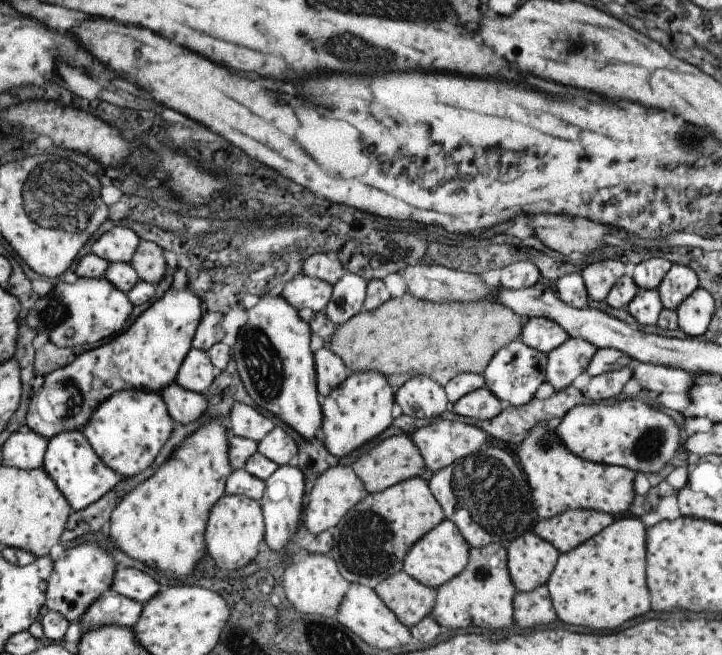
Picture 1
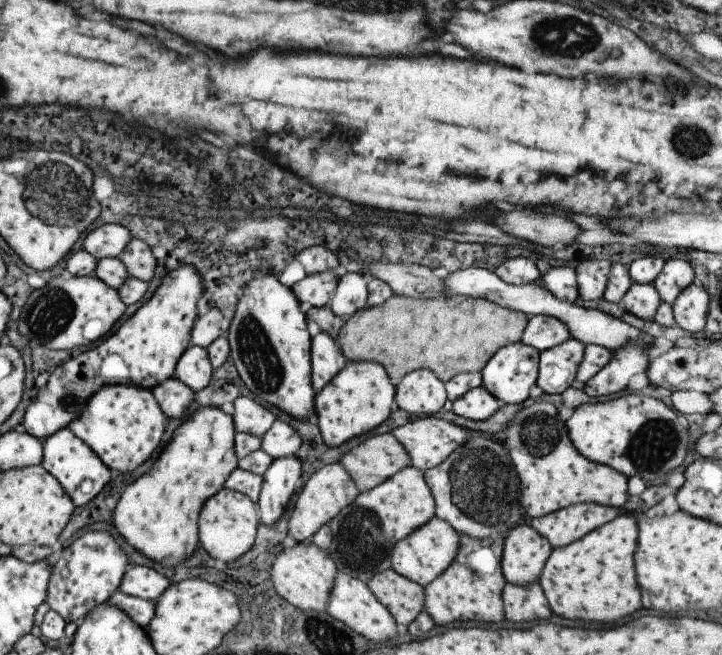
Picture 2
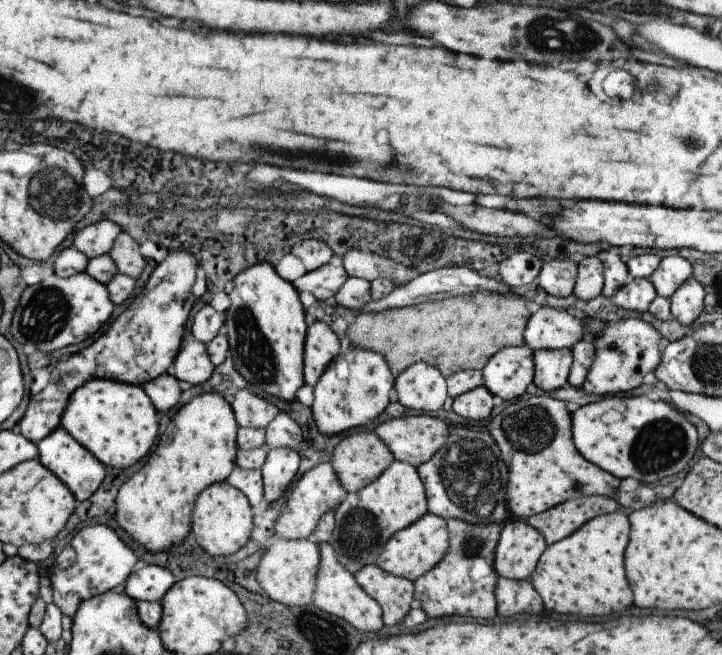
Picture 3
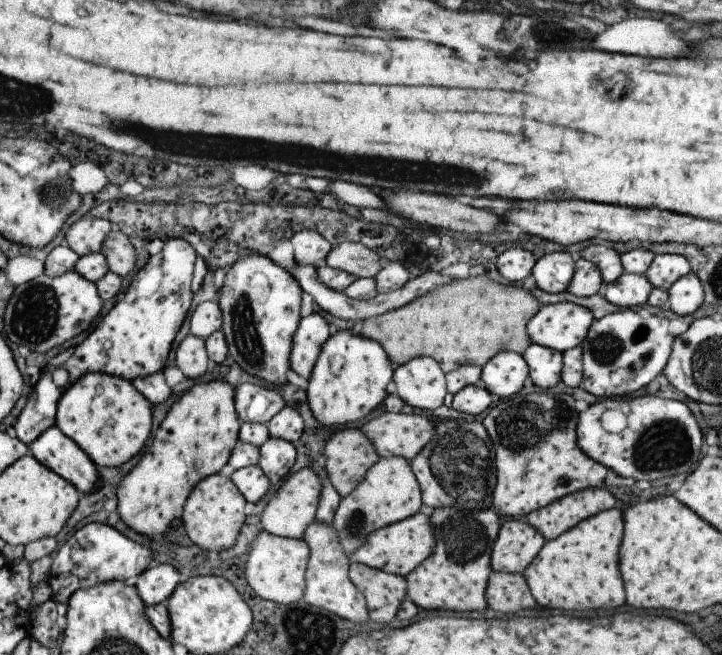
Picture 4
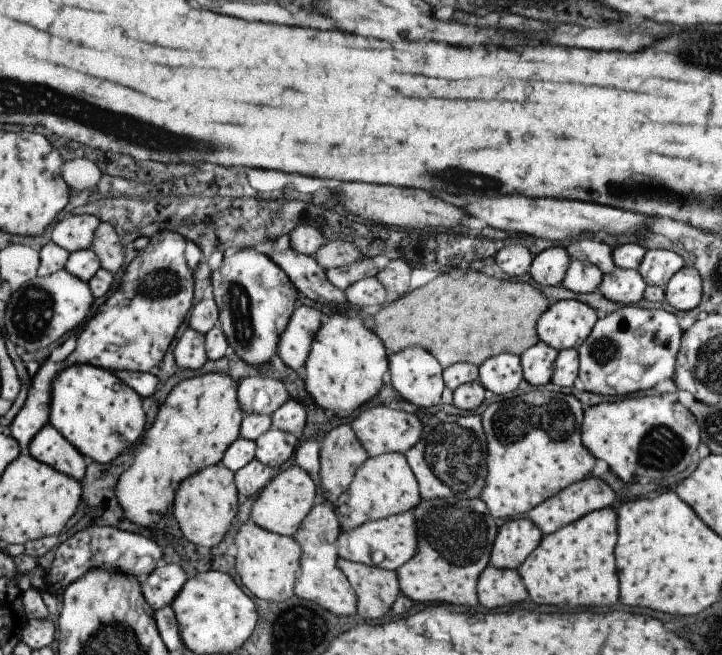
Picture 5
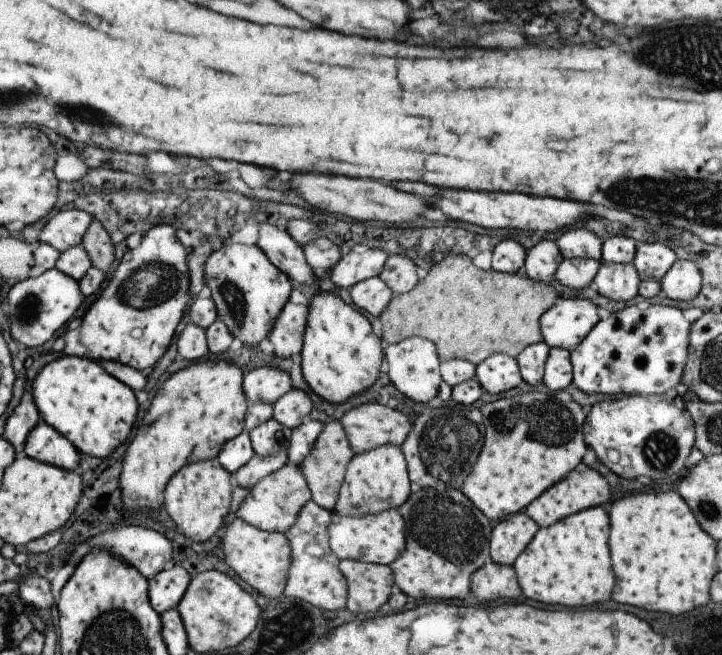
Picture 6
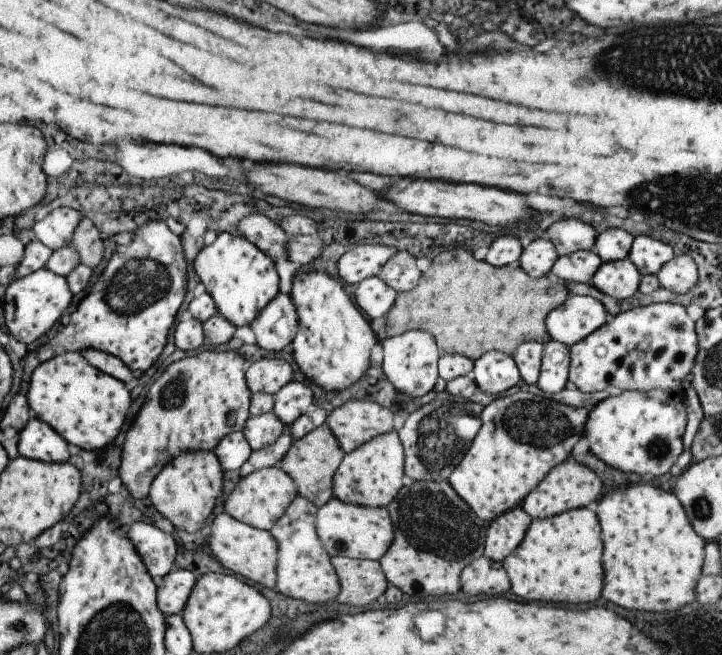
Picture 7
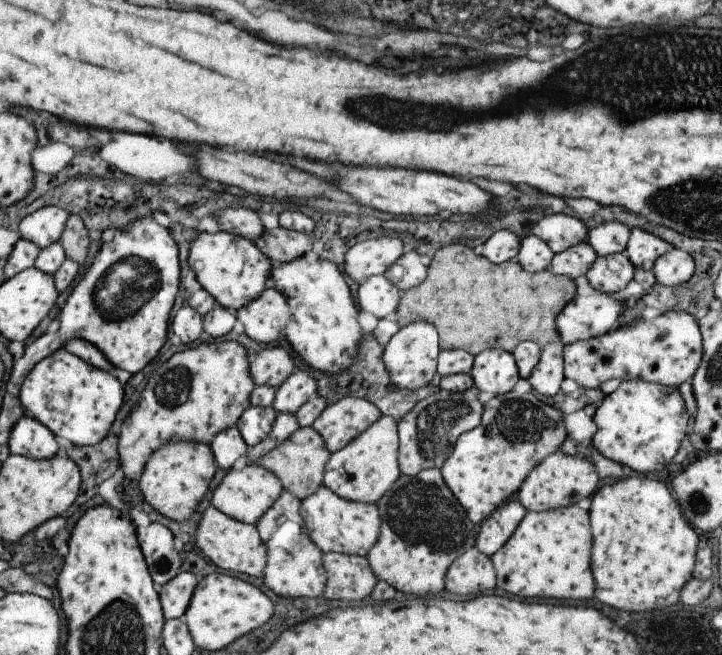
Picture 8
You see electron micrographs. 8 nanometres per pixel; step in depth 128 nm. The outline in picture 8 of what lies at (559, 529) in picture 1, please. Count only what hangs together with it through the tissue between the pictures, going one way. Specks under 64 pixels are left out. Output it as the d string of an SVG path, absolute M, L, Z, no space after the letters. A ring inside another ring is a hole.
M559 451L546 456L532 468L521 483L514 498L527 511L538 513L556 508L575 505L583 498L589 500L599 485L595 467L584 458L566 455Z

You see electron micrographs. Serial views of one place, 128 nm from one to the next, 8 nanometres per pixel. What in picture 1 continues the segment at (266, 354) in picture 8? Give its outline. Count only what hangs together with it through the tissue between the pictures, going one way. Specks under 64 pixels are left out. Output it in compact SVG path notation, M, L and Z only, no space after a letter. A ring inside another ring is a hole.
M234 402L228 412L229 430L236 437L258 443L275 426L267 416L245 403Z

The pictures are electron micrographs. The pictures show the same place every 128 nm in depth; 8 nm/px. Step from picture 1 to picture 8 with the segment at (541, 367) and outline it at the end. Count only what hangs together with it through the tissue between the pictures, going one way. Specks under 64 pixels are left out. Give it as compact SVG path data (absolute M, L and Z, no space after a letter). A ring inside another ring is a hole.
M501 349L478 352L468 374L474 388L493 396L509 392L520 378L513 355Z

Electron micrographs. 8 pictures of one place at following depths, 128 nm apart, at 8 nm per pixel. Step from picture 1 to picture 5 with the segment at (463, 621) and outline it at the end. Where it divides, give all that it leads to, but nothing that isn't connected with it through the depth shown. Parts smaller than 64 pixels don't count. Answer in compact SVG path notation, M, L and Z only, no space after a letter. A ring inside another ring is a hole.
M421 499L411 510L416 524L415 554L397 570L398 589L413 602L477 606L476 582L488 565L498 526L482 500Z

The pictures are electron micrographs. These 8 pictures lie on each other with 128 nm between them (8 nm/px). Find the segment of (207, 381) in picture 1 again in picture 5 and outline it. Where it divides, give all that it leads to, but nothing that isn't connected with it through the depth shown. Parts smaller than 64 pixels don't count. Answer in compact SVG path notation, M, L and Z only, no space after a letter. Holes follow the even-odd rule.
M187 329L173 348L175 364L179 369L196 371L208 361L204 349L204 335Z

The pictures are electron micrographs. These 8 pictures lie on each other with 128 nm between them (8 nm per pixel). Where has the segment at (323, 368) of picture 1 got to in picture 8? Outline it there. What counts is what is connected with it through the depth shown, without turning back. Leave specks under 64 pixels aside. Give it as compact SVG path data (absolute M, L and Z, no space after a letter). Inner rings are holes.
M268 287L244 307L233 312L245 328L251 342L263 346L273 344L291 316L285 297L275 288Z

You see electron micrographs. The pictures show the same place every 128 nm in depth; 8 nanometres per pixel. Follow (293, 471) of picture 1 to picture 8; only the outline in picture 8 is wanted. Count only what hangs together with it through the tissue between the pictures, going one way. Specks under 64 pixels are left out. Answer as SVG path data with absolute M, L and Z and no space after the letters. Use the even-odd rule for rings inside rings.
M248 406L235 423L243 442L250 448L260 443L271 430L276 412L272 407Z

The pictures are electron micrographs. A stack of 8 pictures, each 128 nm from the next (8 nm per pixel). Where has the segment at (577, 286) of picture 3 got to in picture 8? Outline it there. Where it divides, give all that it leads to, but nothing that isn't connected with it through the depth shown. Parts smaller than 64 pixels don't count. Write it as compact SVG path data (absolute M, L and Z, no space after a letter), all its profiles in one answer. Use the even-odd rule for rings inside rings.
M581 242L560 253L555 253L548 269L553 274L563 275L573 280L577 276L583 276L596 258L595 251L587 242Z

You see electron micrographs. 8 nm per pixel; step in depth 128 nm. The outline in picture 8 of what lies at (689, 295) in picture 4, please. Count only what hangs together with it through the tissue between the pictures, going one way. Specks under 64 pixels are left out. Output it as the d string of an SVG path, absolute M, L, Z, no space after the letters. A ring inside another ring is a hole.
M673 248L655 259L651 272L657 283L671 288L687 282L695 272L694 266L687 252Z

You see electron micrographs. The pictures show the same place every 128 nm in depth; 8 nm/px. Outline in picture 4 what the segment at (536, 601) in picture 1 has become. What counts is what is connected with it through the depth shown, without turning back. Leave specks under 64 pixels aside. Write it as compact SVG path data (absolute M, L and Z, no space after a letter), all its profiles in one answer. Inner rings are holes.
M491 571L485 587L485 600L493 612L503 614L535 608L529 587L522 575L517 573Z

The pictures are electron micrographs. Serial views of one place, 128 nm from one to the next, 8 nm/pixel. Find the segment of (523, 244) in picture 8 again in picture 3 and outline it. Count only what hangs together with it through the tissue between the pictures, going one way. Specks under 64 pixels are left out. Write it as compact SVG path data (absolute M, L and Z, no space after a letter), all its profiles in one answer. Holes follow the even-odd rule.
M567 259L544 262L536 276L536 282L547 293L566 297L572 293L576 275L576 264Z

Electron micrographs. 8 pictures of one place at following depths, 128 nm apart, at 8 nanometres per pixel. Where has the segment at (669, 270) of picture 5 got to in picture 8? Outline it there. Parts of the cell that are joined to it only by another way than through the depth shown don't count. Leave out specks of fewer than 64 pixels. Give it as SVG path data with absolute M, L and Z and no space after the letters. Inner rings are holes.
M633 227L623 254L635 269L651 271L655 259L671 249L673 247L664 240Z

